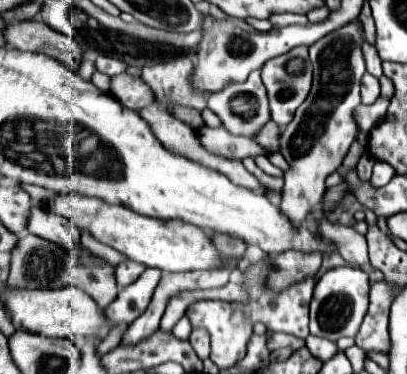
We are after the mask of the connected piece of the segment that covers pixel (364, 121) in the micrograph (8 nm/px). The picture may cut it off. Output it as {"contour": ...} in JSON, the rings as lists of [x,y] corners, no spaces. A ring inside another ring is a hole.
{"contour":[[[378,98],[376,104],[360,104],[356,110],[354,110],[354,118],[356,118],[356,126],[358,126],[358,132],[368,132],[372,126],[376,126],[384,116],[386,116],[386,108],[388,108],[390,100],[388,98]]]}

